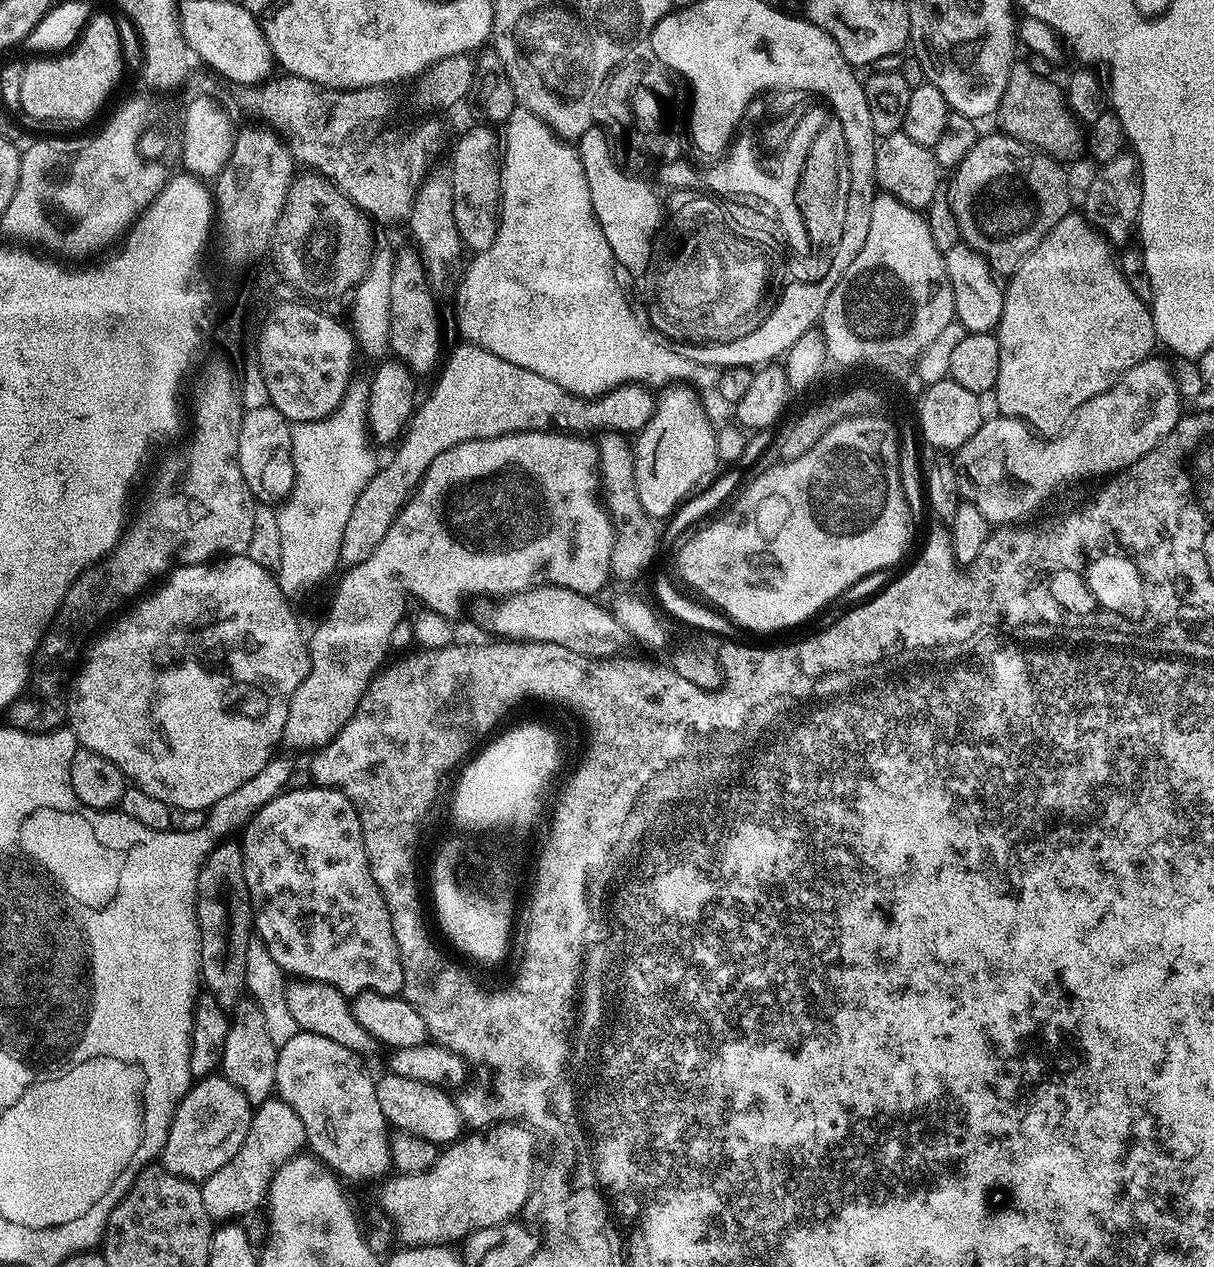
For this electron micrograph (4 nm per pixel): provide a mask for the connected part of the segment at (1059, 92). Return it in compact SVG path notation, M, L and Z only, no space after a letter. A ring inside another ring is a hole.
M1025 62L1013 63L994 120L1000 123L997 125L1004 135L1028 144L1038 152L1046 153L1053 160L1069 162L1068 160L1076 160L1080 155L1085 155L1086 132L1068 105L1065 89L1061 85L1059 88L1054 81L1055 79L1034 74Z

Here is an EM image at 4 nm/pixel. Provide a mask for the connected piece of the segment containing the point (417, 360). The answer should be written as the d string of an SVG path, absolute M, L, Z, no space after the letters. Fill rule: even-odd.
M408 246L394 255L390 274L390 334L388 347L391 355L413 374L428 372L440 354L440 316L436 313L436 300L432 297L428 269L415 247Z

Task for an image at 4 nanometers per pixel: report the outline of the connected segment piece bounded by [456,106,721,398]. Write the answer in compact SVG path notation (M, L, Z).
M517 106L508 115L504 136L502 132L502 163L500 165L500 225L494 238L494 246L485 252L477 252L471 257L472 265L464 272L464 281L460 284L460 297L456 300L456 324L465 341L485 348L490 354L502 358L506 362L514 362L514 366L522 366L526 370L534 370L534 374L542 374L542 378L550 378L558 387L573 396L595 398L620 388L624 384L643 384L645 386L663 385L665 382L683 378L698 390L704 388L715 389L720 382L721 369L706 366L702 362L694 362L683 351L675 352L673 345L655 327L649 326L641 317L636 317L633 305L630 303L629 293L618 275L618 263L611 252L610 243L606 240L602 226L595 216L594 206L591 204L590 187L586 180L582 158L571 143L565 142L542 122L530 110Z

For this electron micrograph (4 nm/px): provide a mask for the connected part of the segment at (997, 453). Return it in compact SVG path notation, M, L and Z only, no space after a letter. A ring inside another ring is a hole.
M1149 358L1143 360L1138 366L1134 366L1128 372L1124 373L1119 380L1116 381L1112 387L1108 388L1102 394L1098 394L1094 398L1090 398L1076 411L1074 417L1074 423L1067 430L1051 437L1045 438L1037 434L1033 429L1029 428L1023 420L1016 419L1015 416L993 416L985 419L983 424L978 429L968 442L959 448L955 453L954 460L958 465L959 471L965 476L968 475L972 479L972 493L970 493L970 499L973 504L978 506L978 510L982 510L982 514L988 519L989 525L992 526L1008 526L1013 522L1023 521L1048 495L1051 494L1055 488L1060 488L1063 484L1068 484L1071 480L1076 480L1079 476L1104 476L1109 474L1115 474L1124 471L1125 468L1129 468L1134 462L1138 462L1138 458L1142 458L1150 450L1154 450L1166 439L1167 436L1173 435L1176 430L1176 425L1180 423L1182 419L1182 413L1180 413L1180 400L1182 401L1182 392L1178 387L1177 381L1168 373L1168 368L1162 361L1156 360L1157 358Z

